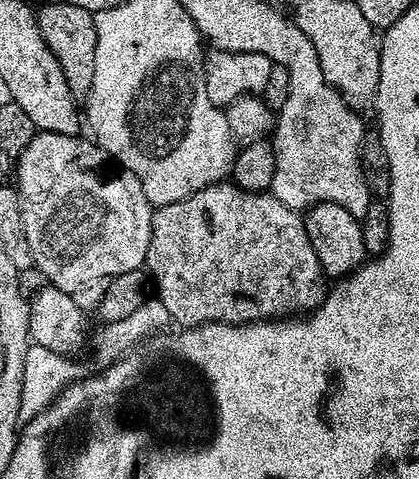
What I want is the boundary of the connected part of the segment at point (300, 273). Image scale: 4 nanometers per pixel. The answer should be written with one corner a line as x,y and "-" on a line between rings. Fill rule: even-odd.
232,181
220,183
208,183
199,193
191,193
183,201
175,201
171,205
163,205
153,212
151,221
151,241
147,249
145,267
151,276
152,282
157,282
156,298
161,299
167,307
170,320
178,328
198,327
204,323
251,323
263,319
279,319
293,317
298,313
308,313
317,307
325,297
327,290
326,280
319,265
319,257
307,237
304,218
298,212
293,211
283,201
279,201
269,191
244,191

